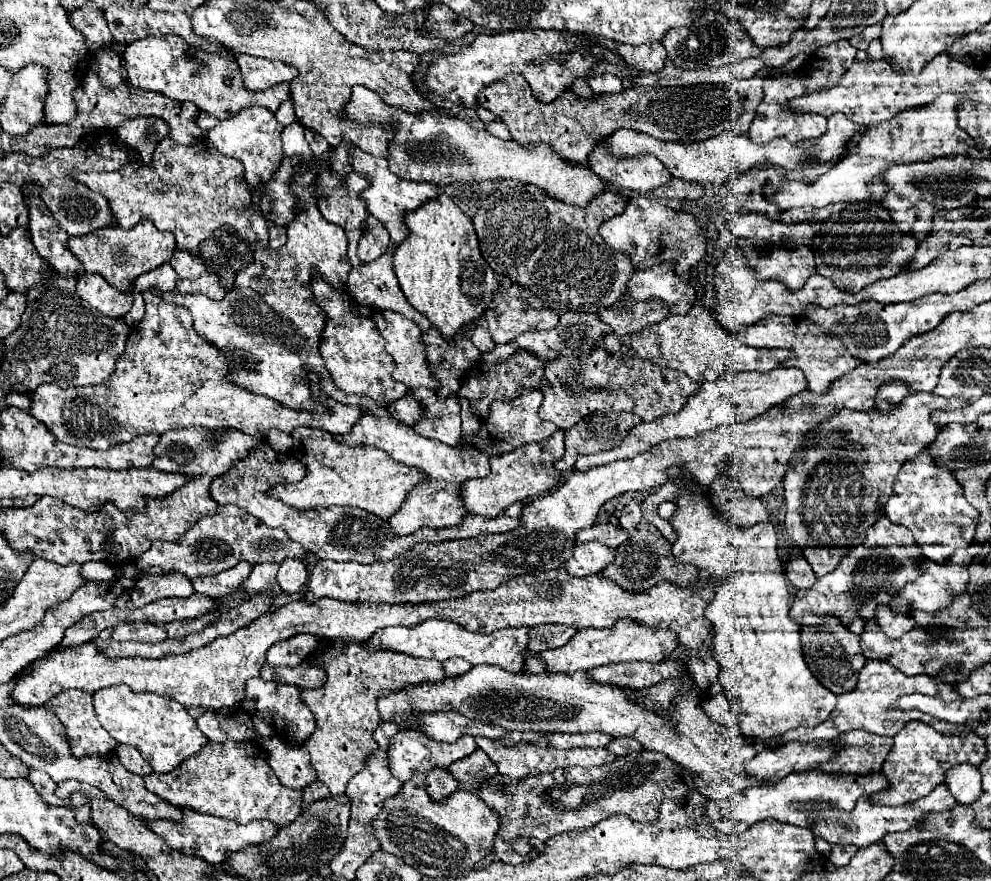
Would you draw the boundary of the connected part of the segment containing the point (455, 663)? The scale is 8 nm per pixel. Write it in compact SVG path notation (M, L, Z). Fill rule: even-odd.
M449 659L443 663L443 669L445 669L447 677L457 677L457 675L467 673L471 669L471 663L465 659Z

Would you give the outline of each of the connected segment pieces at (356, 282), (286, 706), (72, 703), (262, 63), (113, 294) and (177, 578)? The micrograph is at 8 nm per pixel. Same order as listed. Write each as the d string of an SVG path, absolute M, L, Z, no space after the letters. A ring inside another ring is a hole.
M389 243L389 249L379 259L351 269L349 281L347 281L347 289L349 289L349 293L353 295L353 299L359 305L367 305L371 309L391 309L391 311L403 313L407 319L415 321L423 331L427 331L429 329L429 321L405 301L405 297L403 297L403 293L399 289L399 283L397 283L397 277L395 277L395 271L393 271L393 251L395 251L395 243Z
M253 677L245 685L245 699L255 699L255 705L259 711L271 711L275 719L277 735L283 741L289 741L289 745L303 745L309 735L315 731L315 717L299 699L299 689L287 683L275 683L275 681L263 681L261 677Z
M71 689L53 697L47 707L53 709L65 725L75 757L105 755L117 747L117 741L97 721L89 693Z
M239 55L237 63L243 75L243 85L249 91L263 91L279 83L289 83L297 77L295 69L289 65L283 65L281 61Z
M83 275L77 279L77 295L107 317L121 319L133 305L131 293L113 289L101 275Z
M169 573L161 577L143 575L131 589L131 603L139 609L163 597L189 597L193 593L195 589L191 581L187 577L181 577L181 573Z

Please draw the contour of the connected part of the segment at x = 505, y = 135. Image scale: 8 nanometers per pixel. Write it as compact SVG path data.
M501 121L487 123L487 131L489 131L491 135L495 135L495 137L501 137L501 139L511 139L507 125L505 125L505 123L501 123Z

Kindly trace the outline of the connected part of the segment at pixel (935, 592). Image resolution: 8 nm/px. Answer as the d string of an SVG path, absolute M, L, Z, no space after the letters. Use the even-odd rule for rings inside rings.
M925 559L921 563L919 579L915 583L907 583L905 589L897 597L893 597L891 611L911 615L911 611L915 611L915 609L921 609L921 611L927 611L927 613L947 609L949 601L953 601L953 597L957 597L957 593L967 591L967 585L969 585L969 573L967 573L967 569L963 569L963 565L957 565L953 561L949 561L945 565L937 565L929 559Z

